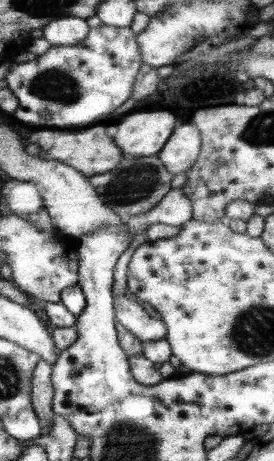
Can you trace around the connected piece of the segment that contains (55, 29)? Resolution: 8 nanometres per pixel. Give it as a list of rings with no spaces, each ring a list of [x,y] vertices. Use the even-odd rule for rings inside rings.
[[[61,17],[53,19],[41,27],[42,35],[48,43],[53,45],[62,45],[81,42],[86,33],[88,33],[86,20],[79,17]]]

